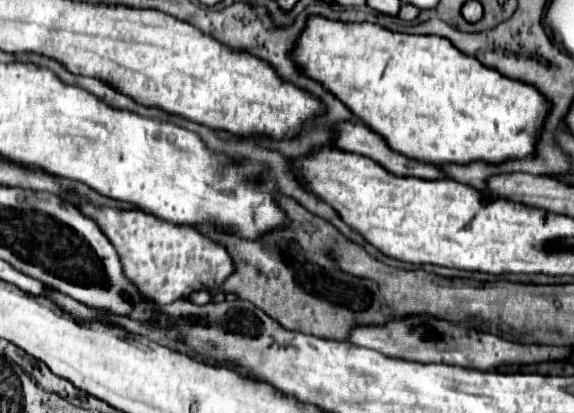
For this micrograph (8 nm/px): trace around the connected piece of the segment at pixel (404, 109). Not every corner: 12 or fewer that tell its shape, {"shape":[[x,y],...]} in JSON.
{"shape":[[309,17],[301,69],[397,153],[537,157],[553,109],[445,37]]}

